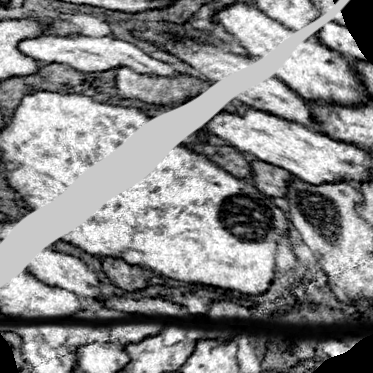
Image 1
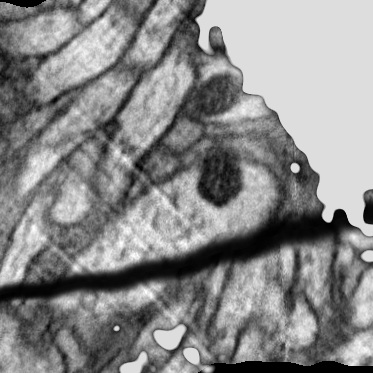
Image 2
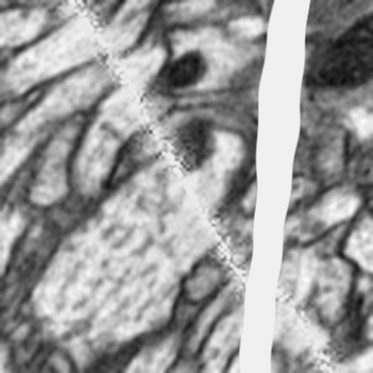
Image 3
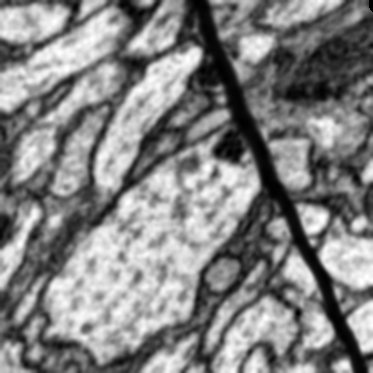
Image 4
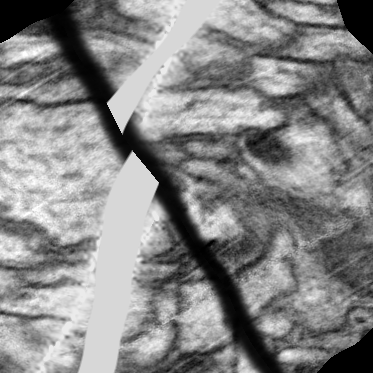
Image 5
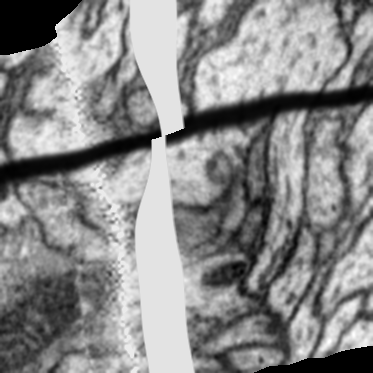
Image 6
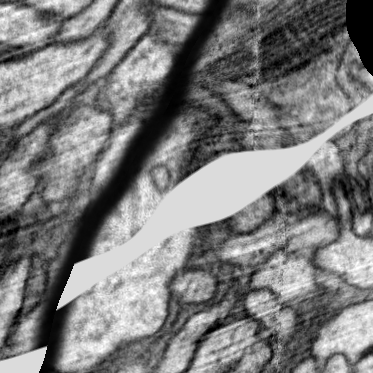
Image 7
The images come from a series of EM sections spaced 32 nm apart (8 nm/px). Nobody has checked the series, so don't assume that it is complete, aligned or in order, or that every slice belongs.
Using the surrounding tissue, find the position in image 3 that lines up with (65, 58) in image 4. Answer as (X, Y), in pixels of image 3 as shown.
(37, 65)

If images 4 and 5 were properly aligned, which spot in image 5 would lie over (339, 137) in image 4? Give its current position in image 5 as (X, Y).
(312, 311)

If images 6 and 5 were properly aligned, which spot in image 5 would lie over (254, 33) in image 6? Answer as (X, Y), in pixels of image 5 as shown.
(18, 204)

